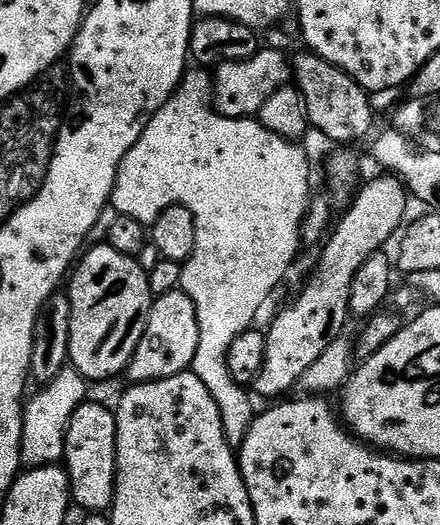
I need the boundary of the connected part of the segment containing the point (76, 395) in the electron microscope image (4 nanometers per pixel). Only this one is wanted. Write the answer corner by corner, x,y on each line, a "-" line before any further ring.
70,364
63,369
61,376
47,386
36,389
26,399
23,407
23,431
21,432
21,462
24,467
53,466
63,462
65,436
69,420
75,409
88,401
89,383

